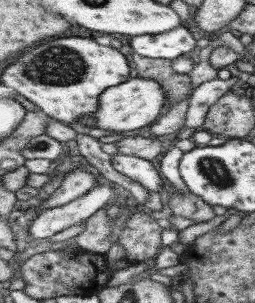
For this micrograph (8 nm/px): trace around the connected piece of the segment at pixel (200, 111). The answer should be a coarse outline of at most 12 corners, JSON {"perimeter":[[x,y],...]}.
{"perimeter":[[238,78],[212,79],[188,96],[181,128],[197,128]]}

